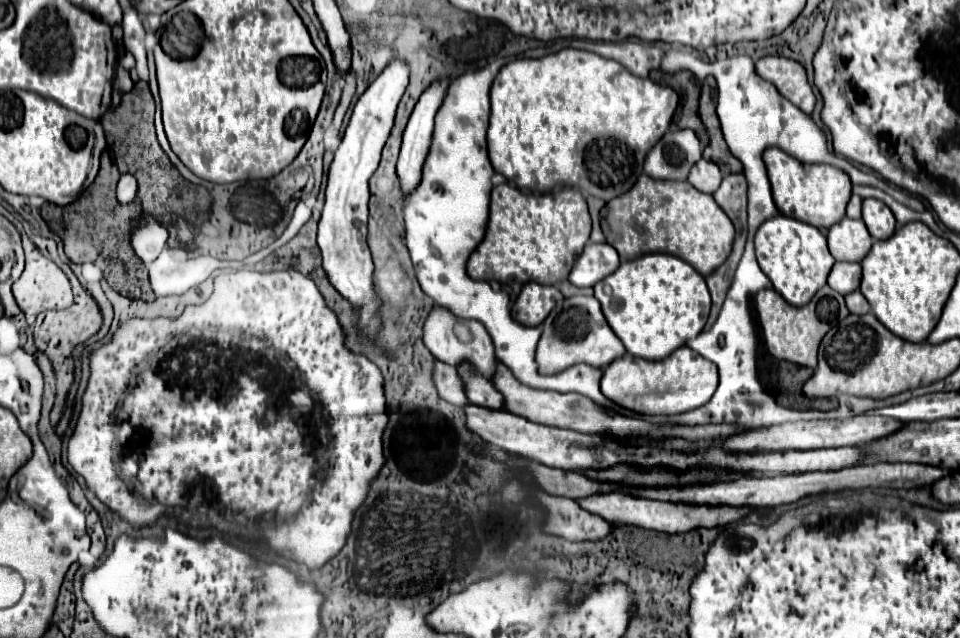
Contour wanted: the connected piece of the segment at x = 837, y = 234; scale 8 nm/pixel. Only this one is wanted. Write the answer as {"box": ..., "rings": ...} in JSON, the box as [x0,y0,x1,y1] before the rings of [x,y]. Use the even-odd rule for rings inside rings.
{"box":[828,218,872,262],"rings":[[[842,218],[828,230],[828,248],[834,260],[860,262],[872,248],[872,236],[862,220]]]}

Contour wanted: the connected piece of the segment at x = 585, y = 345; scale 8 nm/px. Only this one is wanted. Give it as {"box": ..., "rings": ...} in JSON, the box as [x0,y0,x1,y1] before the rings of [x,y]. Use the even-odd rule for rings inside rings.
{"box":[536,296,626,374],"rings":[[[572,296],[556,304],[556,308],[542,322],[542,338],[538,342],[536,362],[540,374],[556,374],[580,362],[586,362],[594,368],[606,368],[624,354],[626,348],[608,326],[600,310],[600,302],[594,296]]]}

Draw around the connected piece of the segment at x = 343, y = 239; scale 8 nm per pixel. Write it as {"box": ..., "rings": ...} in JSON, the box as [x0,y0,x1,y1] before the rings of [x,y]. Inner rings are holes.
{"box":[318,58,408,348],"rings":[[[394,58],[384,68],[384,72],[368,86],[368,90],[358,98],[350,124],[344,132],[340,146],[336,148],[334,162],[328,172],[326,204],[318,222],[318,248],[322,252],[322,268],[336,292],[348,300],[352,310],[356,310],[356,336],[372,348],[380,348],[382,300],[374,290],[374,262],[366,244],[370,198],[368,180],[380,164],[380,152],[392,130],[394,112],[408,86],[408,80],[408,62],[402,58]]]}

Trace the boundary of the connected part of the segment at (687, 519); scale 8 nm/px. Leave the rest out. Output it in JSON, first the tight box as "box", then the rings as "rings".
{"box":[578,492,750,534],"rings":[[[612,492],[612,494],[598,494],[598,496],[588,496],[578,500],[578,504],[592,512],[602,516],[608,522],[614,524],[632,524],[632,526],[640,526],[640,528],[648,528],[648,530],[658,530],[658,532],[666,532],[666,534],[682,534],[688,532],[696,526],[706,526],[706,528],[714,528],[720,524],[728,524],[734,522],[738,518],[744,518],[746,514],[750,514],[750,508],[730,508],[730,506],[692,506],[692,504],[672,504],[672,502],[654,502],[654,500],[642,500],[636,496],[626,496],[620,492]]]}

